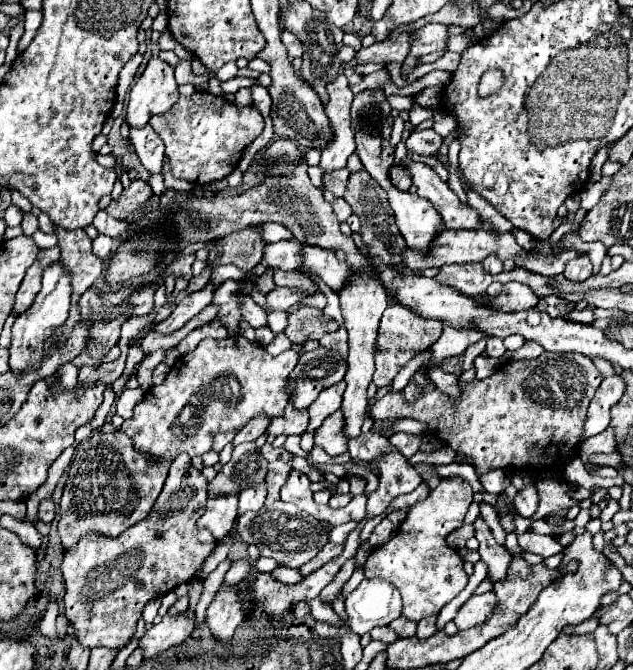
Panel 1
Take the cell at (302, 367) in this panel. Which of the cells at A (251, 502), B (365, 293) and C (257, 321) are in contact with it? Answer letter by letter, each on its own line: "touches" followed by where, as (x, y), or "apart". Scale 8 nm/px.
A: apart
B: touches (346, 369)
C: apart

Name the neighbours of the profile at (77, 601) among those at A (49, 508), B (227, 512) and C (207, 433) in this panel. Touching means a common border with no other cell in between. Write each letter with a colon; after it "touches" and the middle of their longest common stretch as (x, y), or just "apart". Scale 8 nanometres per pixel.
A: apart
B: touches (203, 526)
C: touches (182, 453)

